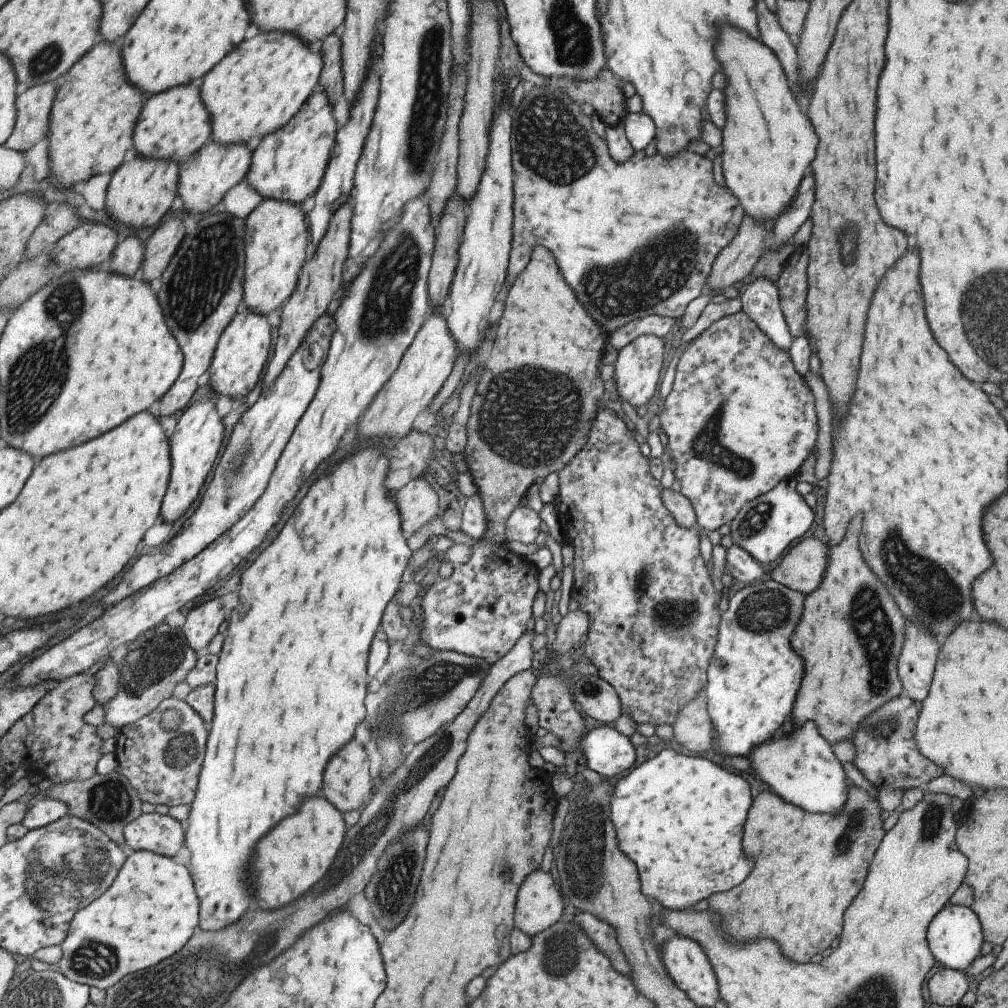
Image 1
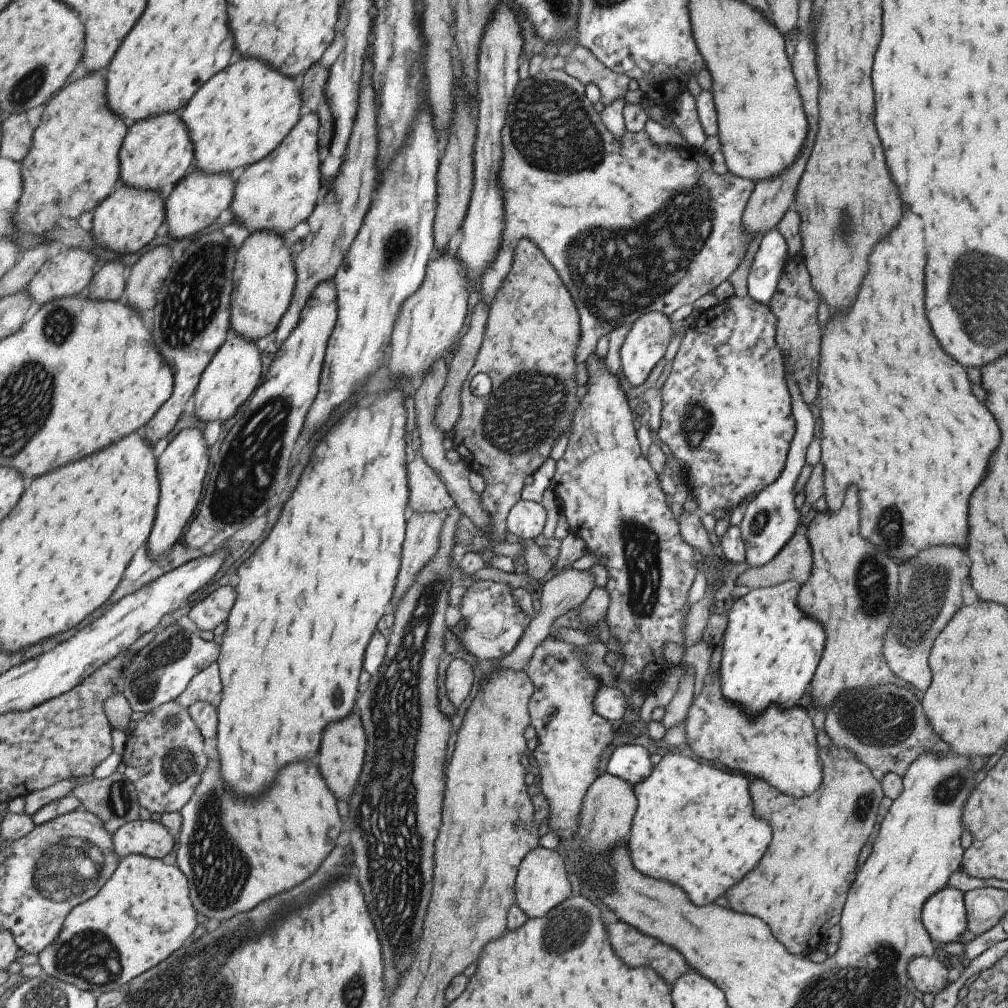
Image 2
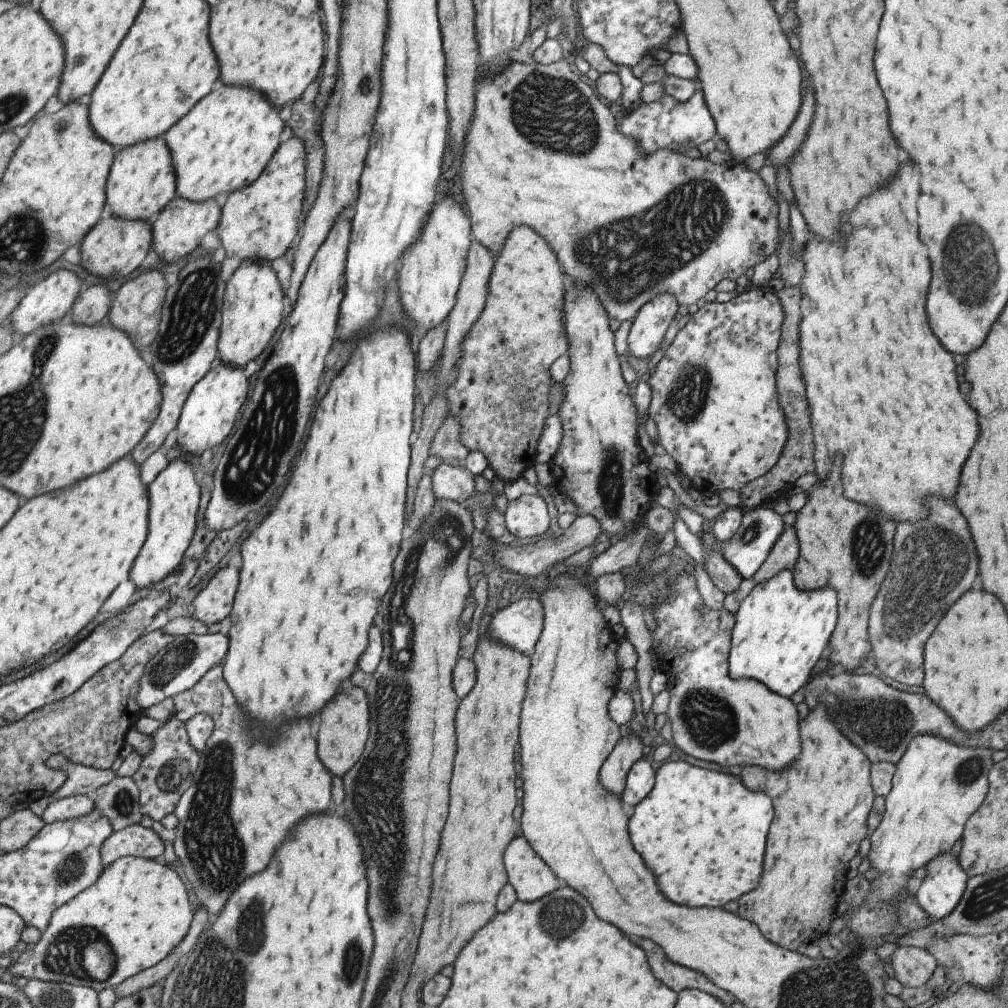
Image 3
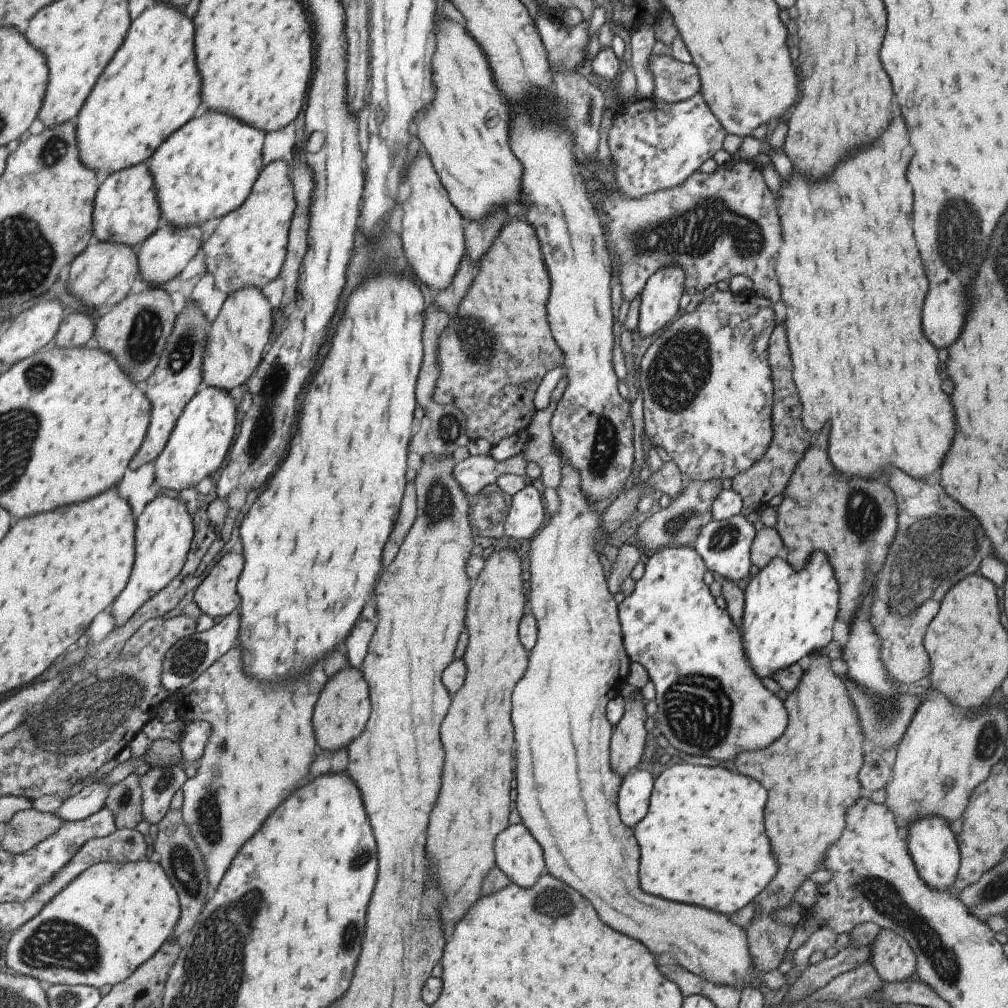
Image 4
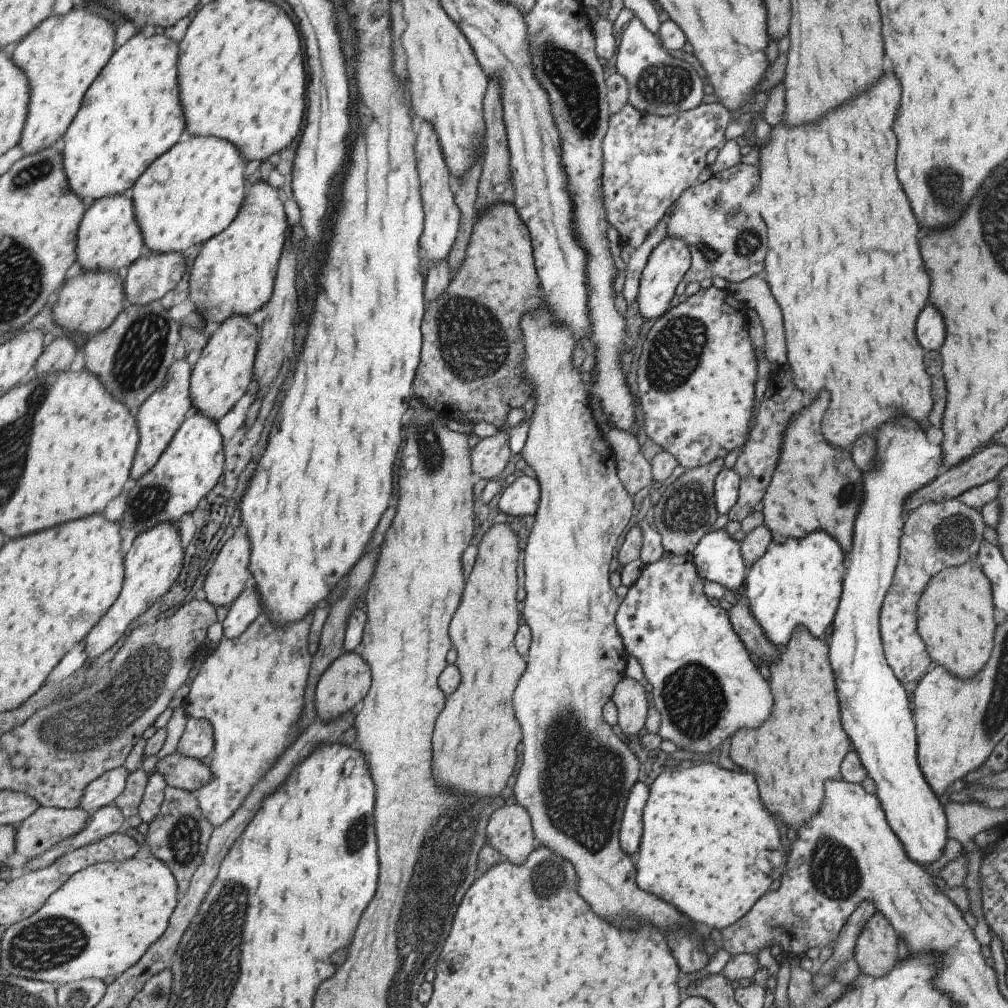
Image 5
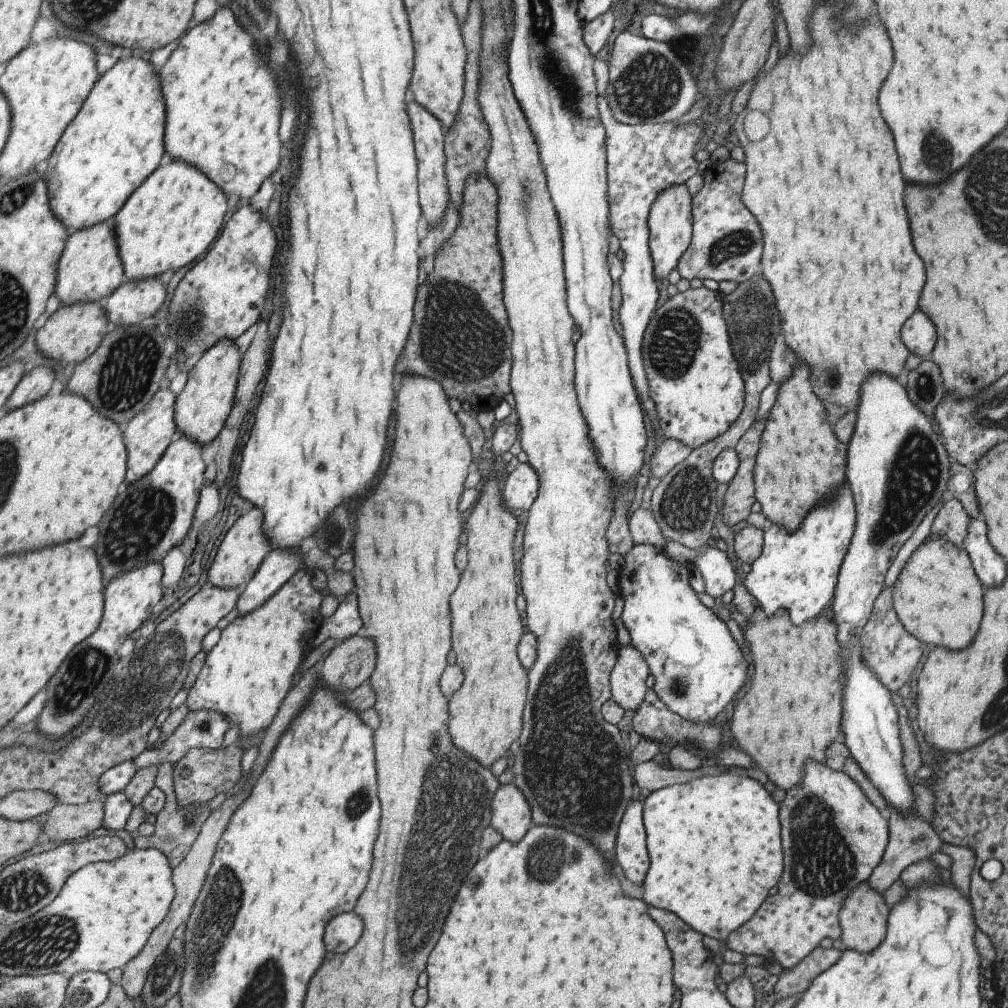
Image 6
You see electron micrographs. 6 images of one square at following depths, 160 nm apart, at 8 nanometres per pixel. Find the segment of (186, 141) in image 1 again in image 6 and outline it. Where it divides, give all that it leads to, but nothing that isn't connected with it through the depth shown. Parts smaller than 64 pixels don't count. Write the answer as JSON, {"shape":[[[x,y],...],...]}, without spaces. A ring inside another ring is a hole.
{"shape":[[[113,220],[101,222],[97,226],[85,228],[70,236],[60,264],[59,284],[55,290],[62,306],[99,302],[112,296],[124,283],[127,283],[127,268],[123,264],[122,242]]]}

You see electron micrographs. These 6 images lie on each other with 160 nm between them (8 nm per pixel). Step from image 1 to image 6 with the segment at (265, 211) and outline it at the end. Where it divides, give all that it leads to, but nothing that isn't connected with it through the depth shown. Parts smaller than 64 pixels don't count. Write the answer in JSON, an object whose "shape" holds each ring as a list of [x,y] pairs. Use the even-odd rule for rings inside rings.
{"shape":[[[230,339],[221,340],[206,353],[197,365],[189,372],[188,381],[177,397],[178,431],[183,437],[190,437],[191,441],[198,441],[203,447],[210,446],[226,427],[227,418],[237,400],[238,385],[241,383],[243,357],[239,358],[236,346]]]}

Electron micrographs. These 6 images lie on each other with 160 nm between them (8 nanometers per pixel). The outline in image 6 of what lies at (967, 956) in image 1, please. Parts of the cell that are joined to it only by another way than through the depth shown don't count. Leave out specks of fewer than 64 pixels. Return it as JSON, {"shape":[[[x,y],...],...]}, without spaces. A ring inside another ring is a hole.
{"shape":[[[875,372],[859,386],[859,408],[856,410],[855,430],[846,444],[845,481],[851,492],[855,510],[855,527],[851,543],[844,554],[830,602],[835,624],[835,640],[841,660],[841,739],[848,754],[869,779],[871,785],[885,800],[887,808],[896,808],[900,813],[915,811],[912,808],[912,792],[901,762],[902,749],[899,738],[897,711],[890,696],[889,688],[875,676],[867,660],[863,660],[861,632],[867,618],[871,616],[873,604],[879,596],[884,575],[892,564],[897,552],[907,542],[917,526],[939,499],[946,496],[949,480],[950,460],[942,446],[941,439],[934,431],[932,423],[908,398],[907,384],[893,380]]]}

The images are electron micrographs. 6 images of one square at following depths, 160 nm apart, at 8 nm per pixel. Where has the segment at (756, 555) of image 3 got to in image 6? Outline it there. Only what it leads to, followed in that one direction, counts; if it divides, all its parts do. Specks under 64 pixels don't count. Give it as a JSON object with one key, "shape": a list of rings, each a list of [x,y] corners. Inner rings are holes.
{"shape":[[[707,546],[703,553],[695,556],[692,564],[703,579],[705,594],[715,599],[731,593],[736,576],[725,551]]]}

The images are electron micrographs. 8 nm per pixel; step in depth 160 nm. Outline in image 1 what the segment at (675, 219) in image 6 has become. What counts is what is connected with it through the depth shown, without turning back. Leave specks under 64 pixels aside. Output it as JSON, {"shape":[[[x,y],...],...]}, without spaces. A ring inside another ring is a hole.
{"shape":[[[640,334],[618,350],[617,359],[614,362],[616,388],[611,389],[616,398],[623,397],[637,409],[652,397],[659,382],[659,372],[661,372],[661,362],[663,362],[663,345],[663,341],[655,335]]]}

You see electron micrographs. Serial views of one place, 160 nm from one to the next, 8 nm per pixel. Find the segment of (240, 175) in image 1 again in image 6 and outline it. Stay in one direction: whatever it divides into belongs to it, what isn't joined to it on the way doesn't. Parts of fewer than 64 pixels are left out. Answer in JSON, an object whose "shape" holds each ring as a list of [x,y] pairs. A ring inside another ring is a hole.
{"shape":[[[167,277],[127,280],[112,296],[107,296],[101,304],[106,304],[107,316],[112,327],[131,327],[155,316],[155,312],[167,300]]]}

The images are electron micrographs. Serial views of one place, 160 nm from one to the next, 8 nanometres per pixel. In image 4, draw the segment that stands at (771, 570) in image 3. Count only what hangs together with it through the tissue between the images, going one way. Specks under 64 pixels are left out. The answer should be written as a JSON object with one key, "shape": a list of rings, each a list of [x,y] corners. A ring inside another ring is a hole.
{"shape":[[[762,527],[753,535],[750,544],[750,563],[755,568],[763,568],[773,557],[782,556],[784,548],[782,540],[775,528]]]}

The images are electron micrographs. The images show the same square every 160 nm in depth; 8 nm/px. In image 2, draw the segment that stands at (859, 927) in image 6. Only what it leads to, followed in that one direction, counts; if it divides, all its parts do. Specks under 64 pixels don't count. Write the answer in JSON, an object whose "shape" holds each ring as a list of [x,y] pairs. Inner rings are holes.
{"shape":[[[918,956],[907,963],[907,976],[922,994],[941,992],[945,986],[947,969],[931,956]]]}

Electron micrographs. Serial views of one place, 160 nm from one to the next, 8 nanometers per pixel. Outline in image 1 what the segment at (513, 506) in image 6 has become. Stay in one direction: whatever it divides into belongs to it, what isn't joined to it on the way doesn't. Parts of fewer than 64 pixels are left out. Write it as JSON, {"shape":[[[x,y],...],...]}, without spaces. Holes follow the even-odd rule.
{"shape":[[[517,505],[507,517],[504,524],[504,539],[507,542],[533,543],[539,534],[541,520],[537,511],[528,506]]]}

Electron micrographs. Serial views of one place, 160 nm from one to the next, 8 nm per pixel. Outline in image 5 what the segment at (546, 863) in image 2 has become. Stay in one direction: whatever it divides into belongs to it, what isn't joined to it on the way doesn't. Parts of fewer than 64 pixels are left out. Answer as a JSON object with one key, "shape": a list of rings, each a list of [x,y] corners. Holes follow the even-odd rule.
{"shape":[[[503,804],[494,810],[486,834],[485,843],[495,847],[513,864],[521,864],[533,850],[529,816],[519,804]]]}

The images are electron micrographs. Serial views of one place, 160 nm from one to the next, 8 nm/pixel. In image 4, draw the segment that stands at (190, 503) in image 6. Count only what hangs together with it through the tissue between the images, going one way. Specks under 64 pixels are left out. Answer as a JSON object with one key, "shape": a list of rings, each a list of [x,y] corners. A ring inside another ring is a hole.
{"shape":[[[203,385],[186,406],[170,442],[154,464],[159,492],[177,496],[187,489],[195,488],[205,478],[211,478],[223,466],[237,437],[237,411],[237,401],[232,392]]]}

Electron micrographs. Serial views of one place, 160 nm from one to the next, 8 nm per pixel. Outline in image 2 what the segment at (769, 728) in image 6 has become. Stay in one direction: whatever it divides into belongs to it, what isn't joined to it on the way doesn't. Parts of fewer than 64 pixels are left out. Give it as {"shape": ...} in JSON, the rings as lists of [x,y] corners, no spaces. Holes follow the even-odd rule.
{"shape":[[[831,745],[827,750],[819,748],[818,759],[823,772],[823,782],[801,798],[789,798],[763,780],[753,780],[749,792],[753,798],[753,810],[767,820],[773,830],[769,848],[759,864],[733,888],[727,890],[727,904],[733,912],[745,912],[761,918],[769,924],[773,936],[796,955],[813,952],[816,944],[826,941],[827,930],[839,922],[840,912],[856,873],[855,864],[861,848],[865,846],[873,824],[878,821],[877,806],[883,797],[880,782],[848,748]]]}

